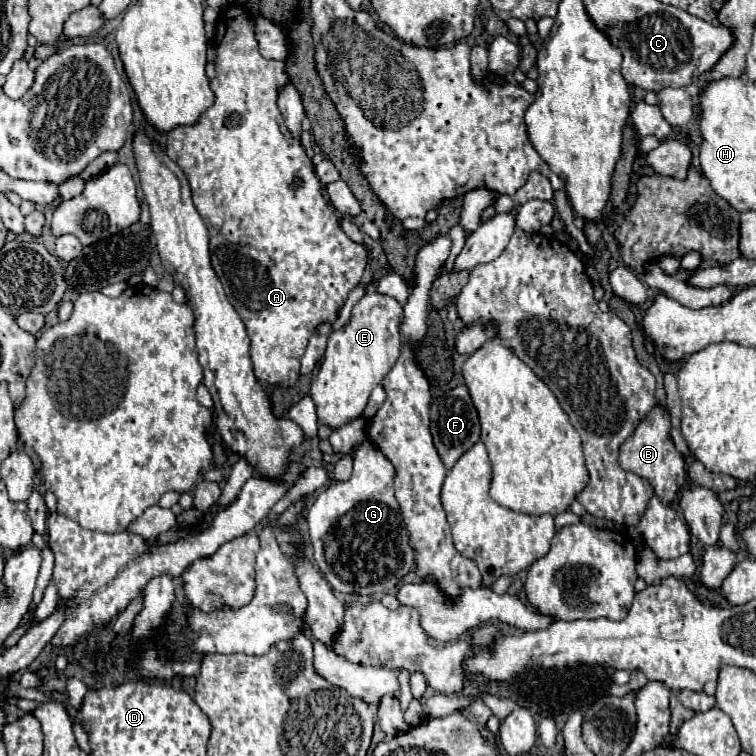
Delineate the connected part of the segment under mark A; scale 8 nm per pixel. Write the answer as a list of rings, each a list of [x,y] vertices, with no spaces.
[[[227,5],[219,19],[217,19],[217,27],[215,27],[215,47],[217,47],[217,77],[211,81],[211,89],[215,93],[215,103],[213,107],[209,107],[197,125],[181,125],[173,131],[167,133],[167,147],[165,153],[171,161],[175,161],[187,181],[189,181],[189,189],[193,195],[193,203],[199,211],[199,215],[203,217],[207,229],[209,229],[209,253],[211,253],[211,265],[217,273],[217,277],[223,283],[225,295],[229,299],[229,303],[235,307],[235,311],[241,315],[245,327],[247,327],[247,335],[251,339],[251,359],[253,359],[253,369],[255,369],[255,377],[261,383],[275,383],[275,385],[285,385],[291,387],[295,385],[295,381],[299,379],[299,359],[307,349],[307,343],[311,339],[311,335],[315,333],[315,329],[321,323],[333,323],[337,319],[339,309],[343,307],[347,295],[359,285],[361,277],[363,277],[363,269],[367,263],[367,251],[363,249],[363,245],[353,243],[343,229],[339,227],[339,219],[335,215],[335,209],[331,207],[331,203],[323,197],[323,187],[321,181],[313,169],[311,159],[307,157],[305,149],[301,143],[297,143],[293,139],[293,135],[289,135],[289,131],[285,129],[283,119],[281,119],[281,111],[277,107],[277,89],[283,87],[285,83],[289,83],[289,77],[285,73],[285,63],[283,61],[275,61],[275,59],[265,59],[259,53],[259,45],[255,39],[255,21],[253,17],[247,13],[247,9],[243,5]]]

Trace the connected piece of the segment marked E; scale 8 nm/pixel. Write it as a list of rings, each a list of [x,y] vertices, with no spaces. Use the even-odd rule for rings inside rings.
[[[369,291],[355,303],[355,307],[351,311],[351,321],[345,327],[341,327],[339,331],[331,333],[331,337],[327,341],[325,357],[321,361],[321,369],[311,383],[311,399],[317,407],[319,423],[329,425],[331,429],[339,429],[339,427],[355,421],[357,417],[361,417],[373,387],[383,381],[383,377],[391,371],[391,367],[399,359],[399,353],[401,353],[399,327],[401,327],[401,323],[403,323],[403,305],[389,295],[377,295],[377,291]]]

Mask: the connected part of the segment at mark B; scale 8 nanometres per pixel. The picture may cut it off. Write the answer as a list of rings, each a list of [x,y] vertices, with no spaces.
[[[653,407],[649,411],[649,415],[637,425],[637,429],[633,431],[633,435],[621,445],[621,455],[619,455],[619,465],[625,471],[631,471],[639,477],[643,477],[645,481],[649,481],[649,485],[655,489],[655,495],[661,499],[661,503],[671,505],[671,501],[677,497],[679,489],[685,485],[687,475],[685,475],[685,461],[681,457],[681,453],[675,449],[675,445],[669,441],[669,413]]]

